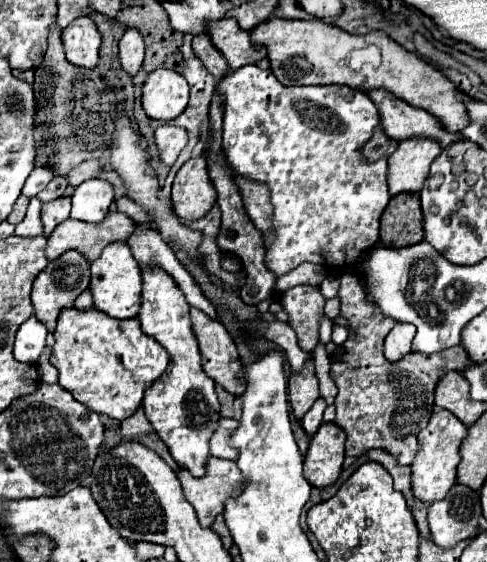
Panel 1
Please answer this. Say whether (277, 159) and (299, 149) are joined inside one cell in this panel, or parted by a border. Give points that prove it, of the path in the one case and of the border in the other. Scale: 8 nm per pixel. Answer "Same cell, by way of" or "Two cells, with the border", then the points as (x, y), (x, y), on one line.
Same cell, by way of (287, 155)

